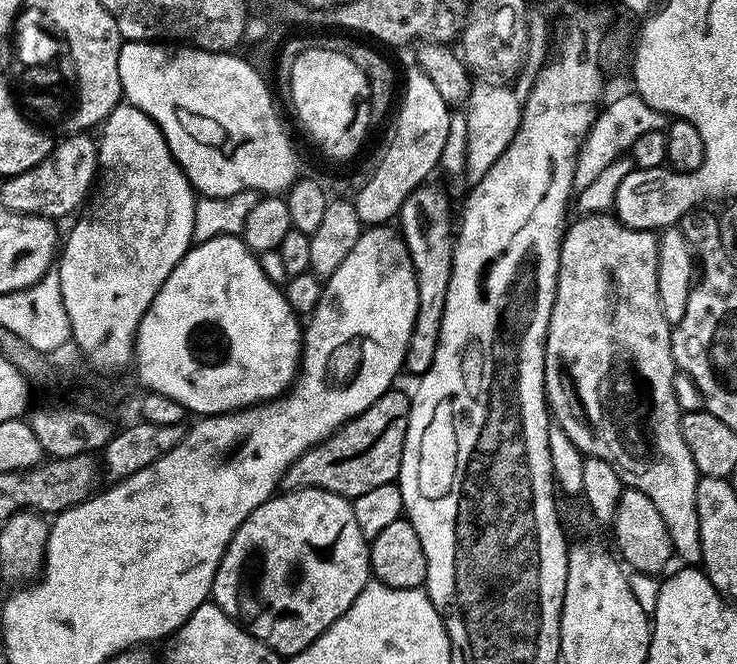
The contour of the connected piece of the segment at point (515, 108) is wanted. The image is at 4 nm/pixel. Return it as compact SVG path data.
M480 80L473 83L464 113L467 118L466 160L463 179L467 185L477 184L489 173L490 167L502 156L517 133L523 112L522 100L513 89L500 82Z

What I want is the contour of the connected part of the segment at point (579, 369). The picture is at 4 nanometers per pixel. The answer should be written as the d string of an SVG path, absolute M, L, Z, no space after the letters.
M584 214L574 224L565 227L560 241L560 261L558 262L558 282L554 310L550 314L550 326L544 351L544 395L548 397L548 410L555 427L560 428L574 442L574 446L585 457L593 456L606 462L618 474L621 485L642 490L650 502L654 502L662 522L670 530L670 542L675 559L684 566L696 566L702 561L702 542L698 534L698 510L696 509L696 491L701 475L696 471L694 458L690 458L690 449L682 438L680 417L682 411L675 400L674 382L678 375L676 363L672 361L672 328L665 317L665 308L661 306L658 288L659 242L655 231L643 232L637 228L628 228L612 214Z

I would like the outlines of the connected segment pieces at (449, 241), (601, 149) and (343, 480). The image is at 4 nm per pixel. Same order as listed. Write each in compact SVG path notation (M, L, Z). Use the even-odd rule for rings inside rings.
M428 187L415 188L401 206L398 217L398 231L404 237L404 245L408 248L418 282L418 314L404 359L404 368L416 372L415 374L430 370L430 362L434 362L434 350L438 350L440 323L446 310L446 290L450 290L454 247L452 204L442 189Z
M629 92L608 103L596 115L596 120L588 131L576 156L575 182L573 187L580 191L591 184L601 172L614 160L621 158L643 134L659 132L665 129L668 118L663 112L647 106L645 100L635 92Z
M390 390L374 402L374 406L367 408L354 419L346 421L336 432L331 432L320 444L315 444L306 450L289 466L282 481L283 487L288 490L297 488L321 488L339 496L355 498L374 490L377 486L397 483L400 467L402 466L402 450L406 442L406 426L410 422L411 395L406 391Z

